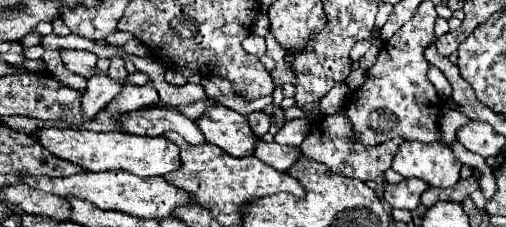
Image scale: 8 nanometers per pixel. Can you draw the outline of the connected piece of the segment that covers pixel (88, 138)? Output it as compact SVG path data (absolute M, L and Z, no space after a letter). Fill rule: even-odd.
M40 129L36 133L40 145L50 149L60 159L68 159L86 171L110 171L122 169L140 177L166 175L180 169L180 149L166 137L134 137L130 133L94 133L78 129Z

